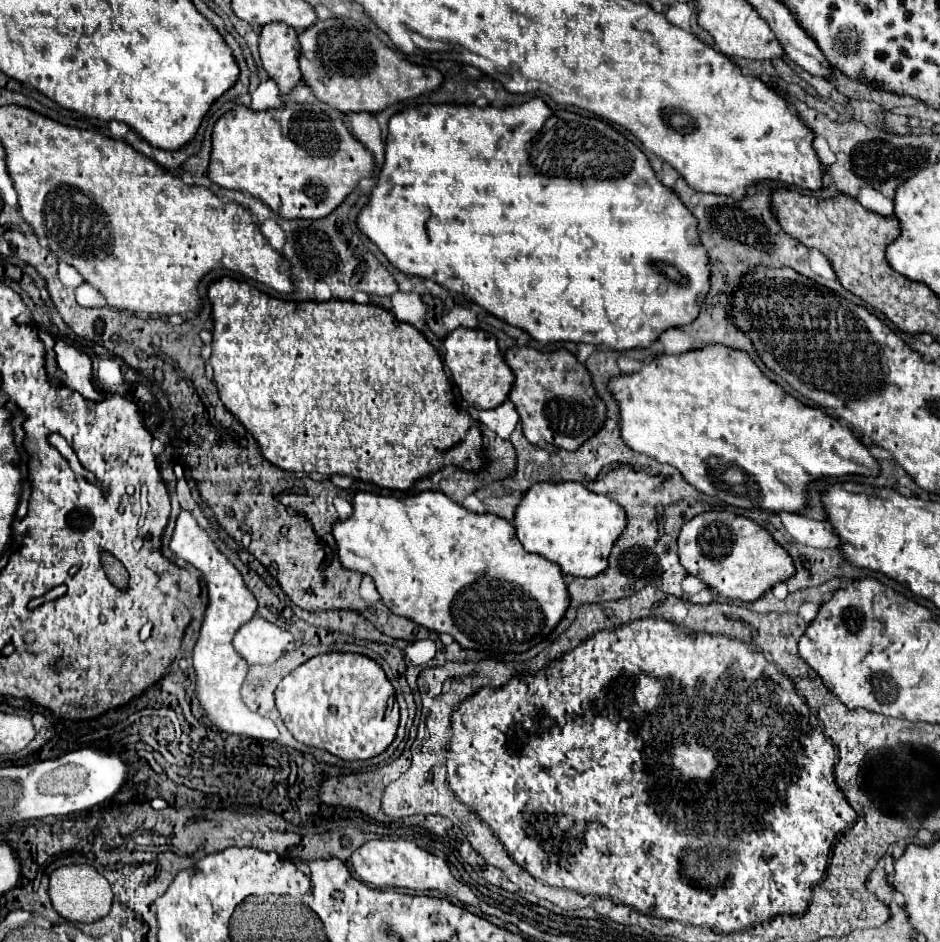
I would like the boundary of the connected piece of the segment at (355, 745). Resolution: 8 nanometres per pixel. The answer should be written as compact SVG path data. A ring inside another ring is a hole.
M326 653L288 673L276 689L276 707L296 741L326 749L344 761L380 755L396 737L398 709L388 709L394 687L382 667L356 653Z

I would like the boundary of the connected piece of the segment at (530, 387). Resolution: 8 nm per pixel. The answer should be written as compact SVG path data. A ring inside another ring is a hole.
M512 347L504 353L504 359L516 377L508 399L514 403L522 421L524 437L530 443L544 441L576 451L600 431L606 421L606 407L594 393L586 367L570 351L556 349L544 353L532 347Z

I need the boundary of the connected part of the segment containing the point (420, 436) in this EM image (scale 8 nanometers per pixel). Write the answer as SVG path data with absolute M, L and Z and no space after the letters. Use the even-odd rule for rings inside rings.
M230 277L216 279L208 285L208 299L212 305L212 355L210 365L214 369L214 383L218 387L220 401L224 407L246 427L246 431L256 439L260 453L264 459L268 459L272 465L284 469L284 471L304 471L304 473L322 473L322 475L348 475L360 481L376 483L378 487L388 489L410 489L412 483L420 477L428 477L436 473L444 465L458 465L466 471L478 471L484 463L482 453L482 433L478 427L478 421L470 417L468 411L458 409L456 397L450 389L448 377L442 367L442 359L438 351L428 343L428 339L410 323L396 319L390 311L378 307L378 305L360 305L354 301L280 301L274 297L268 297L266 293L250 287L248 283L240 283Z

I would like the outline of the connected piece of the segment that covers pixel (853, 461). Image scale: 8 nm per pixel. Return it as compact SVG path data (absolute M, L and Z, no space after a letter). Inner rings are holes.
M704 345L702 349L692 349L680 355L656 355L650 363L642 365L642 371L636 373L622 373L618 377L612 377L608 381L608 391L612 393L612 397L618 403L618 429L620 429L620 437L624 441L624 445L628 445L630 449L634 449L636 453L644 453L652 459L656 459L658 463L666 463L676 467L682 477L700 493L714 497L718 501L724 501L728 505L734 507L744 507L744 509L752 509L752 507L760 507L766 511L790 511L790 513L798 513L804 509L806 503L806 485L810 481L814 481L820 475L878 475L878 463L876 459L868 453L868 447L864 447L860 443L858 437L852 435L852 429L842 427L834 417L826 415L822 409L818 407L808 407L802 405L800 401L796 401L794 397L790 397L782 387L778 387L776 383L772 383L770 379L766 379L762 375L762 371L752 363L752 359L738 349L726 347L726 345Z

